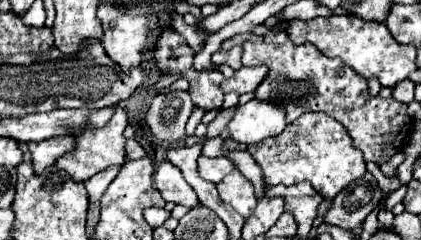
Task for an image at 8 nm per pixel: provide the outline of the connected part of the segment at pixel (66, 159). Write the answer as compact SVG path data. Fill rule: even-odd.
M116 106L114 108L114 116L112 120L108 120L106 126L102 128L84 128L80 134L72 132L74 136L74 152L70 152L70 156L60 156L54 166L60 168L60 170L66 170L76 182L84 182L88 180L90 176L98 174L100 170L108 168L108 166L114 166L114 164L124 164L126 162L126 152L124 152L124 144L126 144L126 138L122 136L124 128L126 128L126 112Z

